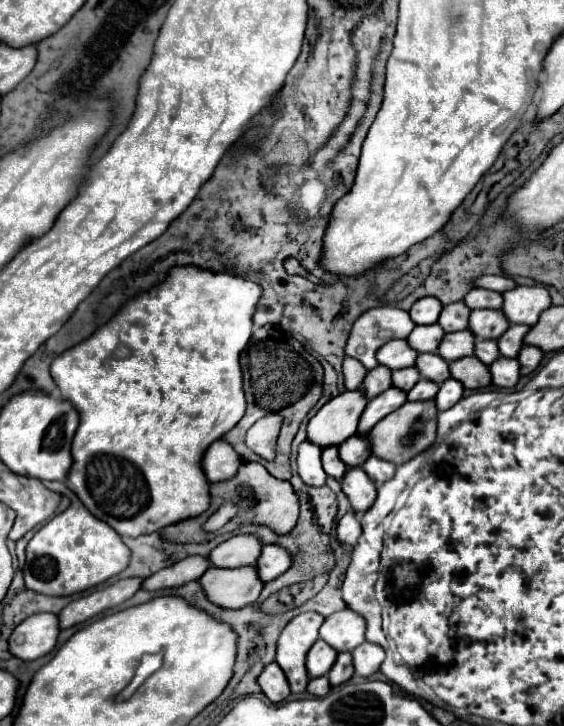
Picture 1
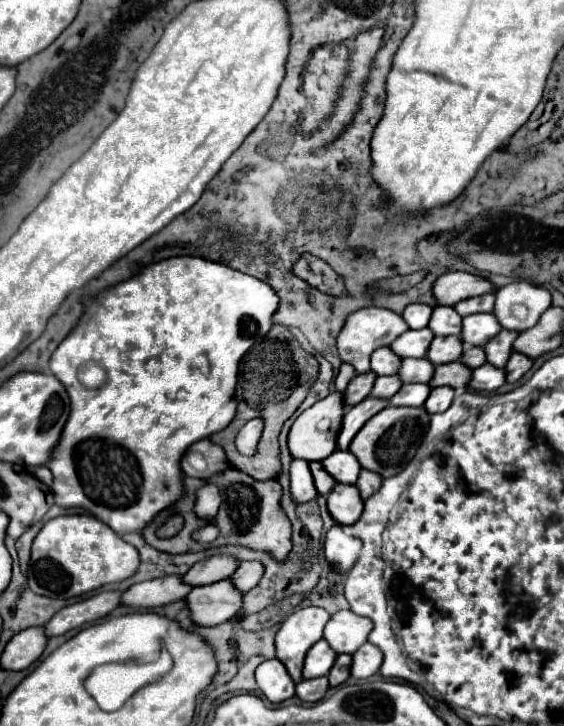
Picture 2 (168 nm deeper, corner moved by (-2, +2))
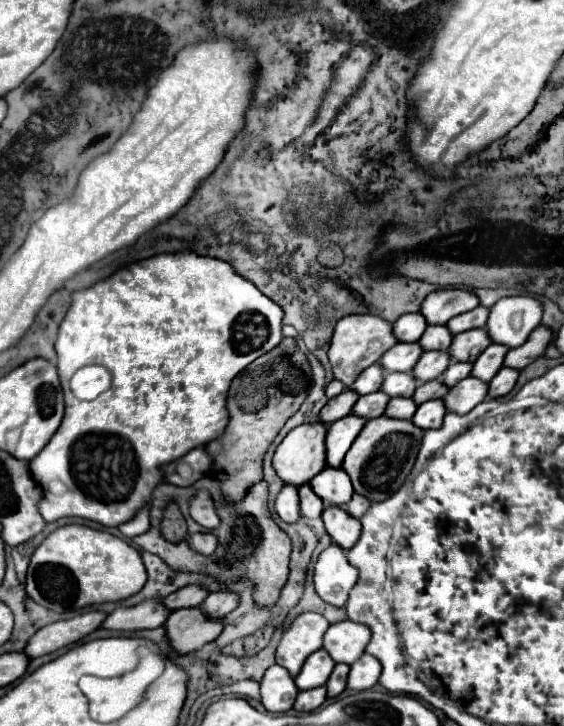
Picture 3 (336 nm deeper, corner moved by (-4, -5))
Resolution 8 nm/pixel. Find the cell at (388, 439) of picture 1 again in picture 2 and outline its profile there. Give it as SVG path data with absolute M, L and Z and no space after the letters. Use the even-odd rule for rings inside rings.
M388 405L380 413L376 413L352 439L352 445L348 451L352 451L354 457L358 457L360 467L368 469L372 473L380 473L382 479L398 475L398 469L402 469L420 447L424 435L428 433L430 415L422 407L392 407Z

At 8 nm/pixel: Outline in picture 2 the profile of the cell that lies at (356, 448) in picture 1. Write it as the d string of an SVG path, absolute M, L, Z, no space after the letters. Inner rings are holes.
M350 451L332 453L332 457L326 457L322 461L322 467L326 473L330 473L334 477L336 483L346 483L346 485L354 485L358 479L358 473L360 473L358 459L352 457Z

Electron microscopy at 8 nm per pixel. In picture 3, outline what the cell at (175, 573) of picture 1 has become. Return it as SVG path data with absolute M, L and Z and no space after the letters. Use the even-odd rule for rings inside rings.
M150 598L130 608L116 608L102 626L110 630L158 628L168 620L168 616L170 616L170 610L162 604L162 600Z

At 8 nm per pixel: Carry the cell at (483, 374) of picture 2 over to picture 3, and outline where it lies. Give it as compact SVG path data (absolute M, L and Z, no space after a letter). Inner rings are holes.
M470 376L470 378L466 378L466 380L462 380L450 388L450 392L444 398L444 404L452 412L466 414L474 406L484 402L486 396L488 396L488 384Z

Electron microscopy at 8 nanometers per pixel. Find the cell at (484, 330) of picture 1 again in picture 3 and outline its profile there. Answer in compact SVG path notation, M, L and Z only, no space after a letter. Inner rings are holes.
M472 328L462 334L456 334L454 344L448 352L458 362L474 362L490 344L492 338L488 336L486 328Z

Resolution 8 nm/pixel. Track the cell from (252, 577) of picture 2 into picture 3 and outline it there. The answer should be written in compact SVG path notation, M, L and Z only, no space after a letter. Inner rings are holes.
M220 590L220 592L212 592L204 604L202 604L202 610L208 614L208 616L214 616L214 618L222 618L226 614L230 614L232 610L236 610L240 604L240 598L236 592L230 592L230 590Z

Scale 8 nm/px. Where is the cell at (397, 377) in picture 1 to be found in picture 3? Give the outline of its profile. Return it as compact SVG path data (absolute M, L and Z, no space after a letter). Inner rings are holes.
M378 390L374 394L366 394L366 396L360 396L360 400L354 404L352 412L358 414L358 416L364 416L364 418L378 418L384 414L386 406L390 402L390 396L386 396L386 392Z

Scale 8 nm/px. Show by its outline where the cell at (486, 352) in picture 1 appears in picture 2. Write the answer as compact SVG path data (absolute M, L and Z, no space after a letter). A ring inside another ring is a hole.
M466 347L462 357L460 357L460 363L464 365L470 365L470 369L476 369L480 365L486 363L486 355L484 355L484 349L482 347Z

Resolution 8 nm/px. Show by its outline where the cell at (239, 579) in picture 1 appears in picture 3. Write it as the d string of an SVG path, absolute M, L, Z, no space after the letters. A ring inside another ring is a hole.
M200 606L180 608L170 614L170 620L166 620L166 634L172 648L176 648L178 652L192 652L216 640L224 630L222 624L224 622L220 618L206 616Z

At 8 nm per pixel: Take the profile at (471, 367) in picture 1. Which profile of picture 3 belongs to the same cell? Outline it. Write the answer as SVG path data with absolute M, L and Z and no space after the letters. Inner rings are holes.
M432 380L432 382L420 384L420 386L416 388L416 392L414 392L412 398L416 400L416 404L424 404L424 402L428 402L428 400L436 400L436 398L446 396L448 390L450 390L450 388L448 388L446 384L438 382L438 380Z

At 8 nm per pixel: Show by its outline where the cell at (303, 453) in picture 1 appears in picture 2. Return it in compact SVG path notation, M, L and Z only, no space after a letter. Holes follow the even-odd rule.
M294 459L290 465L290 493L296 503L306 503L316 499L316 487L312 481L312 473L306 461Z

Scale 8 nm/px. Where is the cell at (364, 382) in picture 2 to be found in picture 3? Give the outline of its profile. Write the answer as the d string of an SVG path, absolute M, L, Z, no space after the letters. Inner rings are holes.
M346 388L338 398L328 400L328 404L326 404L326 406L322 408L322 412L320 412L320 420L322 420L324 424L332 424L332 422L348 416L350 410L352 410L352 406L354 406L354 402L356 402L358 398L360 398L360 396L358 396L356 392L352 392L350 388Z

